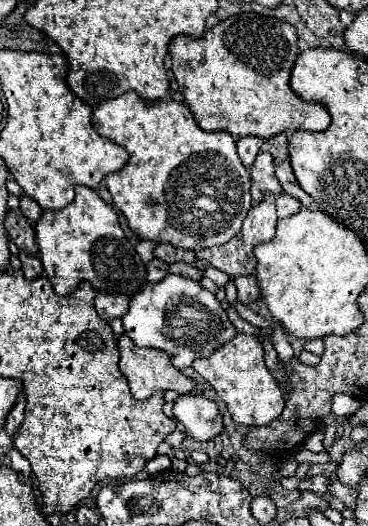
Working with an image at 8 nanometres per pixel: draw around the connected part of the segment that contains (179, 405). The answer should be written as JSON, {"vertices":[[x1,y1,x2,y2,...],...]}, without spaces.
{"vertices":[[198,394,178,396,174,400,174,416,198,442,214,440,224,430,216,402]]}

